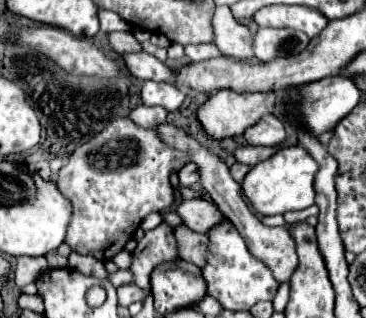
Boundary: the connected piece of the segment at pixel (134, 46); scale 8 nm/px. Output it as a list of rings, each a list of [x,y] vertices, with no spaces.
[[[115,31],[107,35],[109,45],[115,53],[127,53],[127,51],[141,51],[139,41],[131,35],[131,33],[123,33],[123,31]]]

